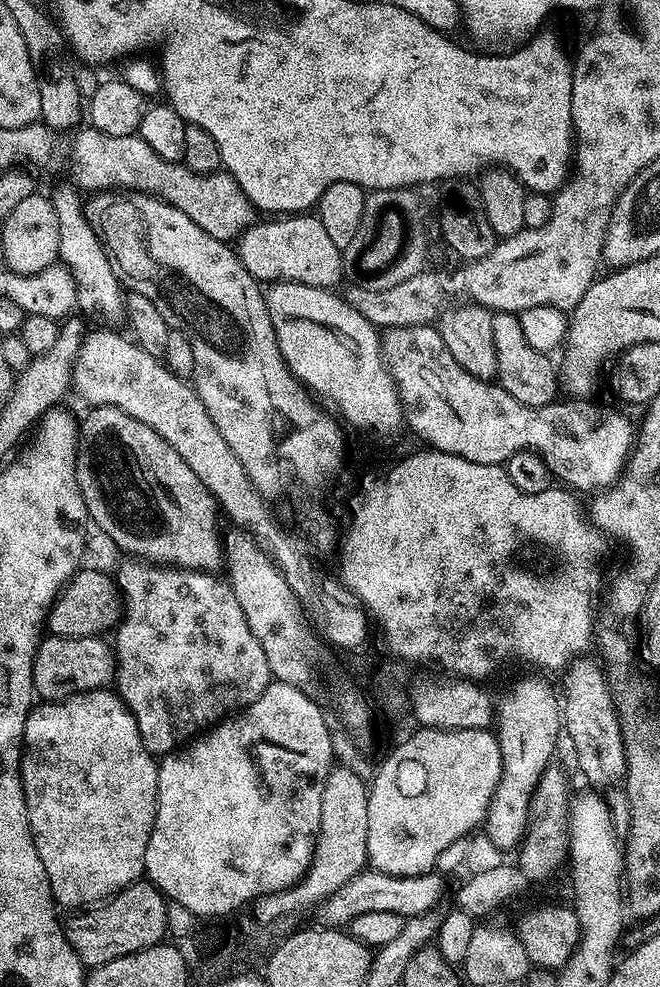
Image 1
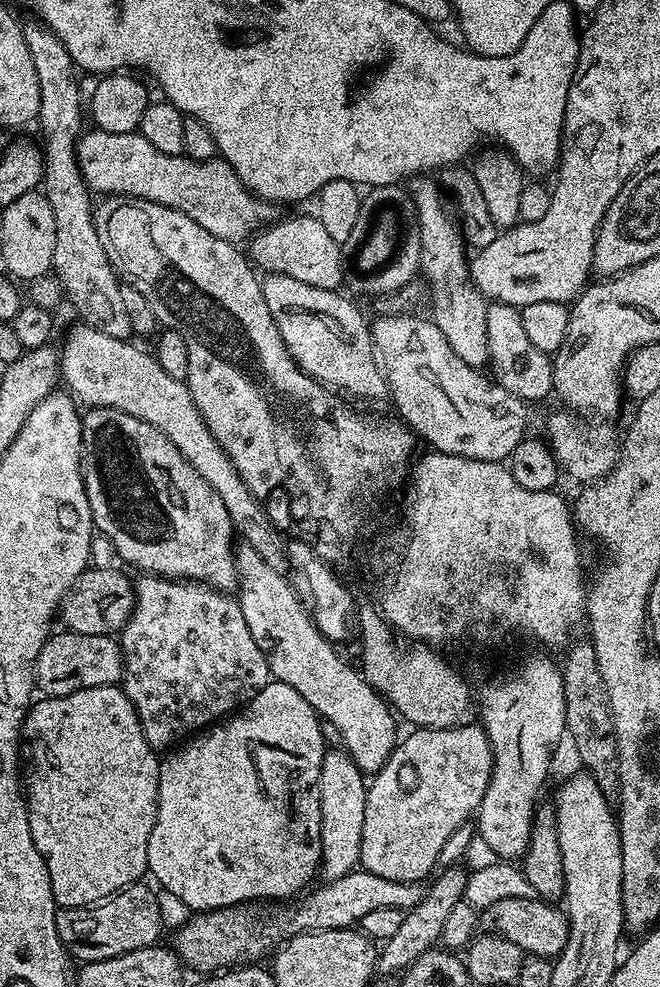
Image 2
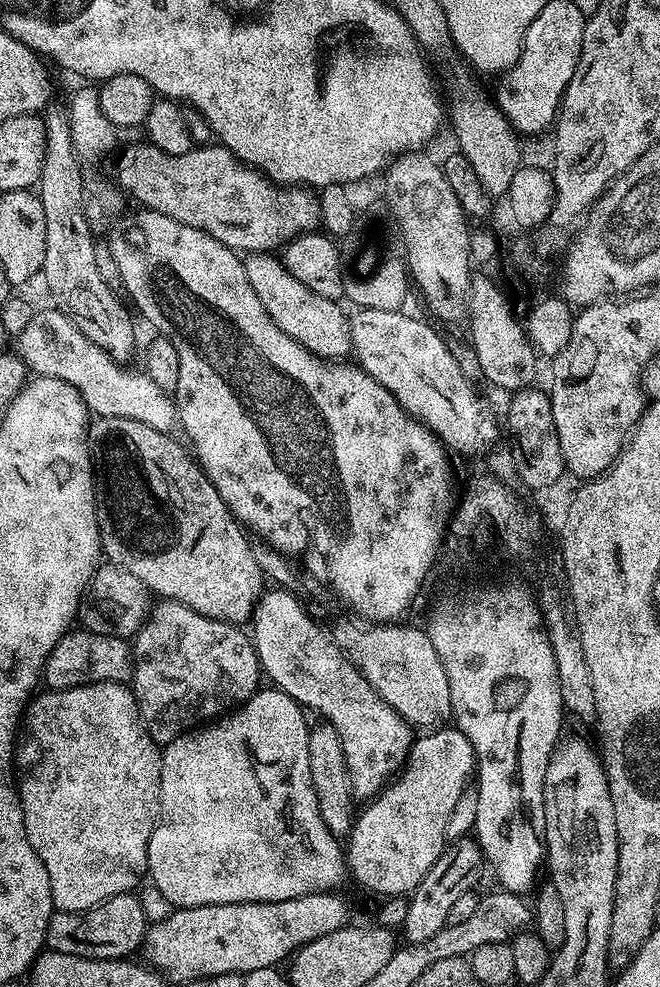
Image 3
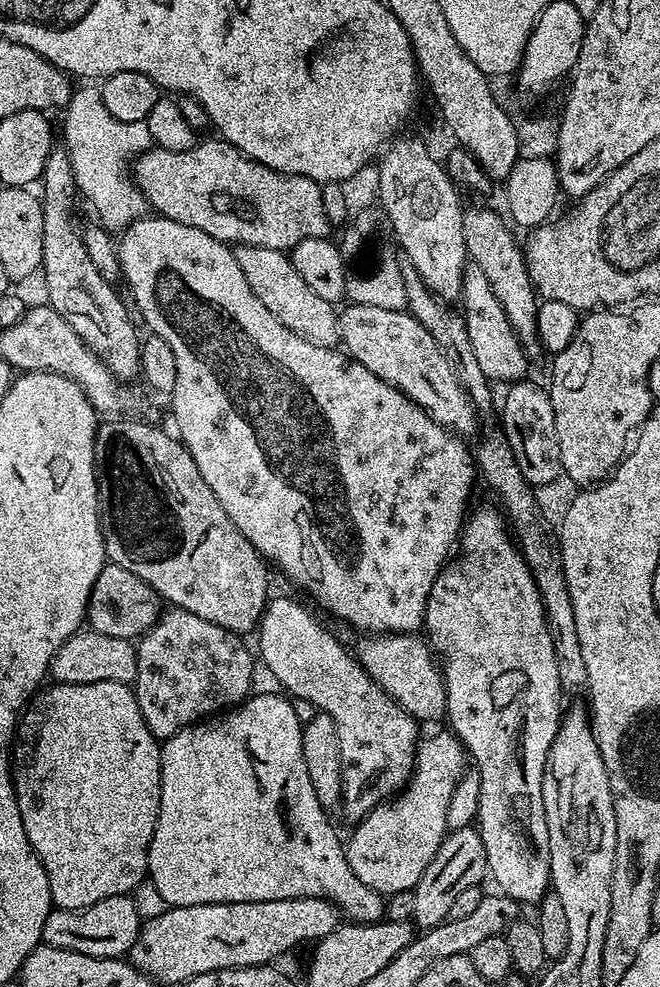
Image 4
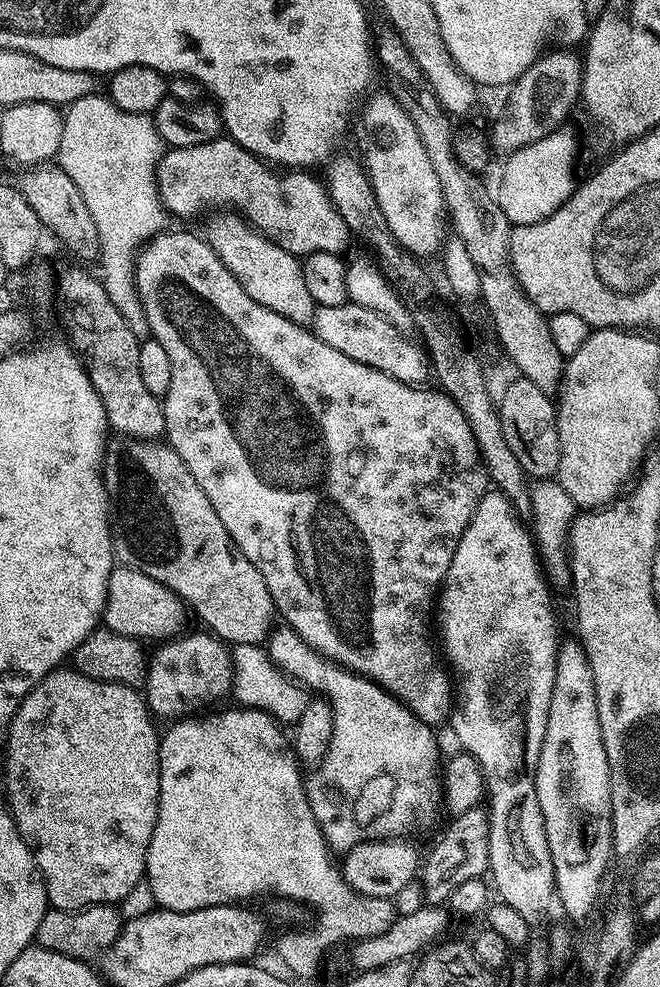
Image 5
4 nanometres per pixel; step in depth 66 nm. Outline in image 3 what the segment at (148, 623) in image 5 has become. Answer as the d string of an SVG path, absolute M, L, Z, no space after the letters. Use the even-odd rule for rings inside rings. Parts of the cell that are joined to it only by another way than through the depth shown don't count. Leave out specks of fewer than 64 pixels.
M108 562L97 567L92 573L92 581L84 589L80 602L78 620L87 631L94 634L106 634L107 636L135 637L136 631L144 625L150 611L150 593L144 583L130 570L117 568L115 564Z

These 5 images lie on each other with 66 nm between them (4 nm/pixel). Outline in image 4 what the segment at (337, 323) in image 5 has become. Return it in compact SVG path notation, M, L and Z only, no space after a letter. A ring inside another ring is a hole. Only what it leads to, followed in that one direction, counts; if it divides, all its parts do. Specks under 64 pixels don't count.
M353 303L347 307L338 316L343 351L366 366L366 370L406 394L406 398L413 400L427 416L434 418L434 422L461 438L468 438L476 428L478 416L439 342L407 310L382 310L379 306Z

